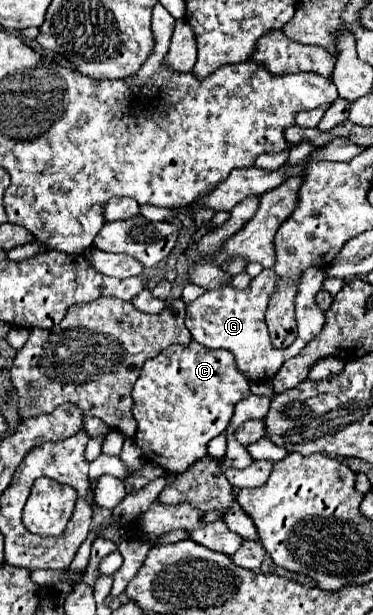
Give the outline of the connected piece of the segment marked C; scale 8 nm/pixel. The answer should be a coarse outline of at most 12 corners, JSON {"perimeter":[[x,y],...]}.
{"perimeter":[[168,346],[134,384],[134,440],[184,472],[250,382],[228,350]]}

